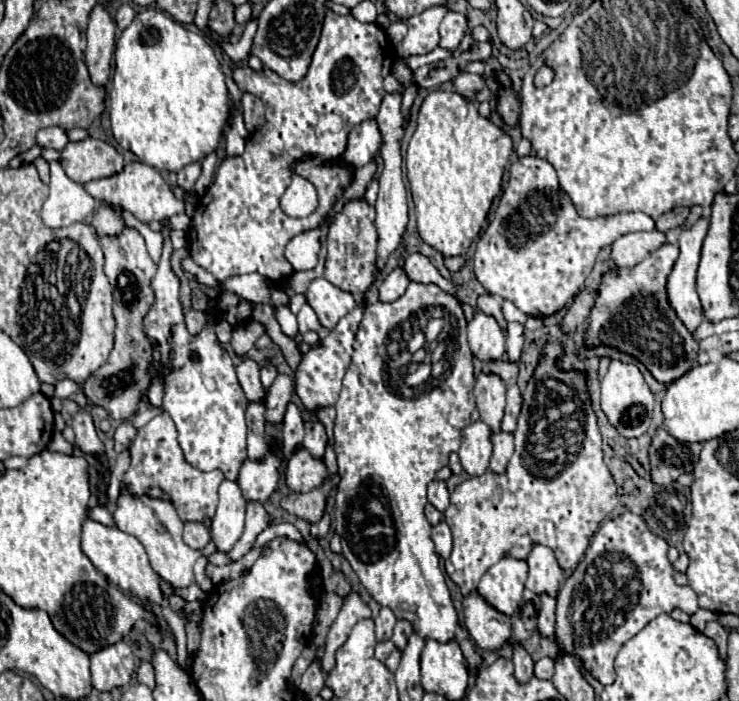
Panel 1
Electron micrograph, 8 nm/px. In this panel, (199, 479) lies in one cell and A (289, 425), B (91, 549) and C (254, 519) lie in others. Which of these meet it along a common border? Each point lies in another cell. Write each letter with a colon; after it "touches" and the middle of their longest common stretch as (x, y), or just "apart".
A: apart
B: apart
C: apart

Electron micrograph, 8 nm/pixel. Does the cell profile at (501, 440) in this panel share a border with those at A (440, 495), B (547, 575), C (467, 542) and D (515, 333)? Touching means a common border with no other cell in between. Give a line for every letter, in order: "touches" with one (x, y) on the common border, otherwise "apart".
A: apart
B: apart
C: touches (508, 461)
D: apart

